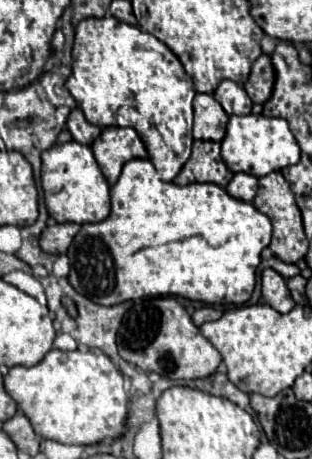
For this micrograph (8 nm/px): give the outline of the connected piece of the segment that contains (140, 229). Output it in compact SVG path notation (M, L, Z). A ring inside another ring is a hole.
M131 159L125 167L123 173L119 177L119 181L111 187L111 213L105 221L99 223L87 223L81 227L79 235L75 237L75 243L69 247L67 257L71 261L71 273L69 273L69 283L73 285L75 291L79 291L81 295L87 295L93 303L99 305L117 305L123 301L131 301L131 299L141 299L141 297L165 297L165 295L175 295L175 297L185 297L191 301L203 301L209 305L225 305L225 303L233 303L233 305L243 305L249 301L253 289L255 289L255 281L257 281L257 267L261 263L261 251L269 245L271 241L271 221L267 215L263 215L259 209L255 209L253 203L247 201L239 201L233 199L223 187L215 185L215 183L191 183L185 187L179 187L175 183L165 183L159 179L153 163L149 159Z

